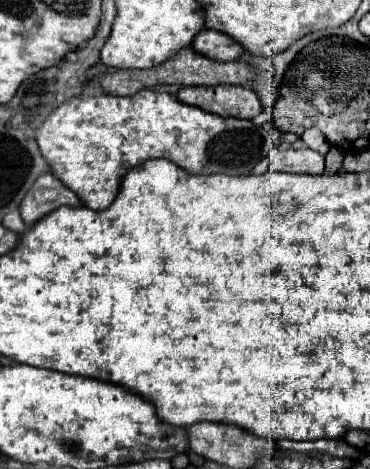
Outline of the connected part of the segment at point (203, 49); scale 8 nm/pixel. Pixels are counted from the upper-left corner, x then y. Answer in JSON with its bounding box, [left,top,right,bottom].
[191,30,243,62]

